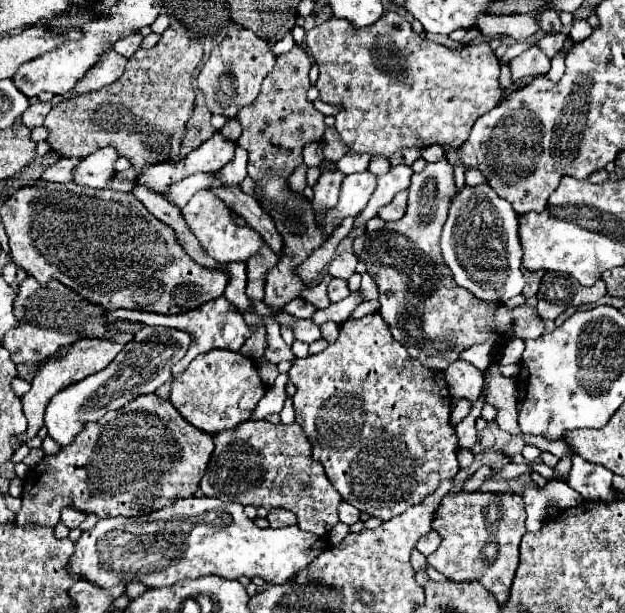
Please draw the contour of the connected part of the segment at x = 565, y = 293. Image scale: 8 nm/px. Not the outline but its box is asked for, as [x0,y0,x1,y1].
[538,271,606,319]

